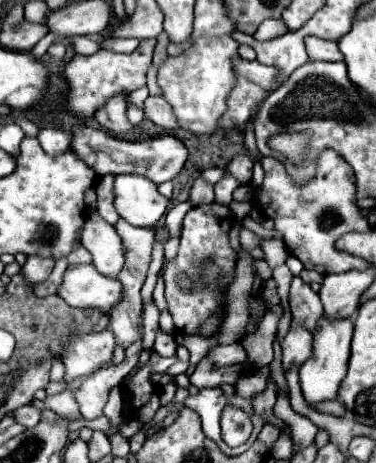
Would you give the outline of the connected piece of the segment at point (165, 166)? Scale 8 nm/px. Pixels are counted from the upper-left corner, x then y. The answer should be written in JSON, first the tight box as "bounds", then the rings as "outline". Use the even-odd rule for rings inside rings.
{"bounds":[70,127,188,185],"outline":[[[72,127],[70,129],[74,139],[72,139],[72,151],[82,157],[86,161],[88,167],[92,167],[98,175],[130,175],[130,173],[138,173],[146,179],[150,179],[152,183],[160,185],[164,181],[174,179],[186,157],[188,151],[182,145],[182,141],[178,141],[172,135],[158,135],[140,143],[132,143],[132,141],[124,141],[124,139],[116,139],[112,135],[108,135],[106,131],[96,131],[90,127]]]}

